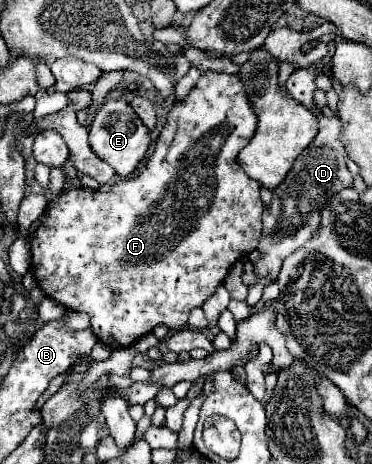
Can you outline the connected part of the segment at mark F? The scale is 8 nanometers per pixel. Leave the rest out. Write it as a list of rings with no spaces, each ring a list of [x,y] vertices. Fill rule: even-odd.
[[[204,72],[198,78],[194,90],[190,90],[190,94],[182,102],[176,102],[170,108],[170,118],[176,120],[176,134],[174,134],[174,140],[172,140],[170,150],[164,160],[160,158],[162,150],[160,150],[160,138],[158,138],[154,154],[148,158],[144,170],[138,176],[134,176],[132,180],[120,180],[108,192],[90,190],[90,188],[82,188],[82,186],[70,188],[68,192],[64,190],[62,194],[58,194],[50,202],[46,214],[40,220],[40,226],[30,236],[30,252],[32,252],[30,270],[32,270],[38,286],[42,288],[42,292],[48,298],[64,304],[68,310],[86,312],[92,320],[92,332],[96,334],[96,338],[102,344],[106,344],[110,348],[132,346],[140,336],[152,332],[152,328],[158,324],[166,324],[166,326],[170,326],[170,330],[180,330],[182,326],[186,326],[192,308],[202,306],[216,292],[216,288],[222,284],[222,280],[226,278],[232,264],[238,258],[242,258],[244,254],[250,254],[252,250],[256,250],[258,240],[260,240],[260,232],[262,232],[260,216],[264,210],[264,204],[260,200],[260,184],[256,180],[252,180],[250,176],[246,176],[244,170],[236,162],[238,152],[248,144],[248,140],[254,136],[254,130],[256,130],[256,114],[252,112],[252,108],[248,104],[248,98],[246,98],[244,86],[240,84],[240,78],[236,74]]]

